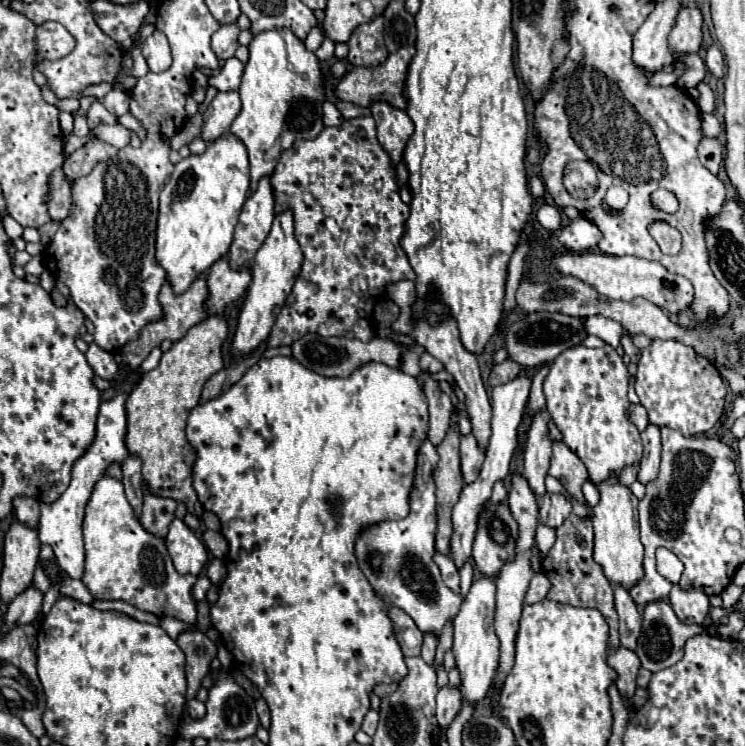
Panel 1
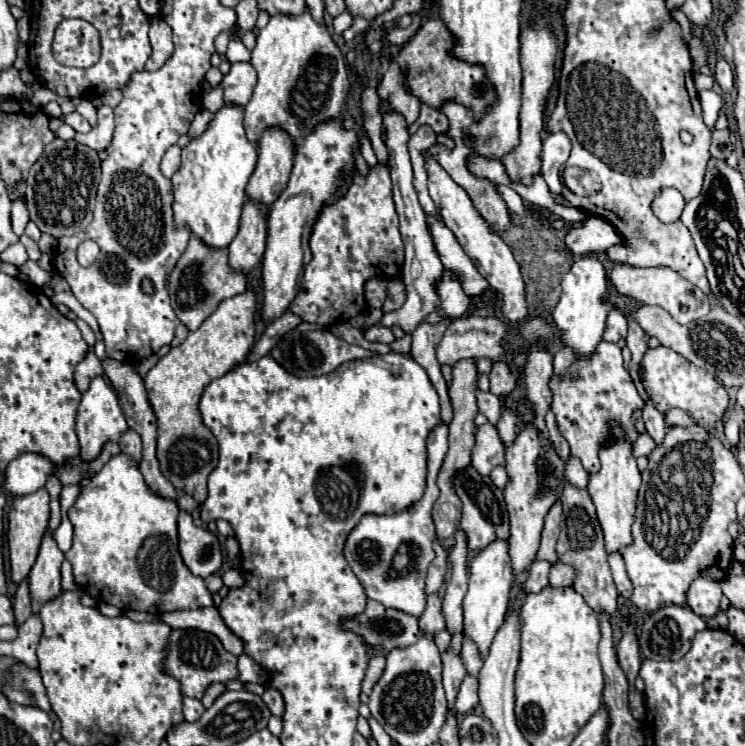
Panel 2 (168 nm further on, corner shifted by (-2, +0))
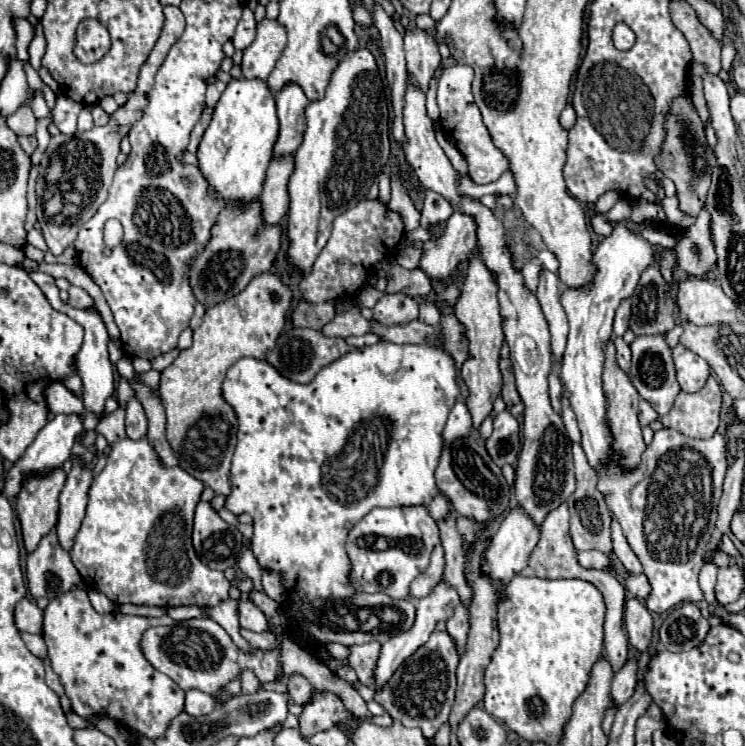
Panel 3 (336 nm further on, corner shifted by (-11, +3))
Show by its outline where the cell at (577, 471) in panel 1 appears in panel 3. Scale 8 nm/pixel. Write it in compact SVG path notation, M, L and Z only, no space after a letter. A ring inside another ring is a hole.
M553 370L549 374L549 398L551 398L551 406L557 412L561 410L561 390L563 390L563 384L559 384L559 374Z

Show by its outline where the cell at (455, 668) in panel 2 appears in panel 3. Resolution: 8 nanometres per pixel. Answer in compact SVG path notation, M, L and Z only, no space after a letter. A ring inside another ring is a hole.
M459 604L453 610L453 616L447 620L447 632L455 636L455 642L459 644L459 652L463 652L463 644L467 640L467 628L469 628L469 618L467 618L467 608Z

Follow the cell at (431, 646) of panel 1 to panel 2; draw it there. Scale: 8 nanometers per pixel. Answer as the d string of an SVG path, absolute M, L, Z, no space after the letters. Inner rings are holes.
M428 595L426 611L420 617L420 629L424 631L424 637L428 637L428 639L434 639L434 635L438 631L446 629L446 623L442 617L442 603L440 603L438 595Z

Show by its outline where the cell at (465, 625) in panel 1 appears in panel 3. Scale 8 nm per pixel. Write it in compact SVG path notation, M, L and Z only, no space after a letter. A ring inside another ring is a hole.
M519 504L511 508L509 514L503 518L497 534L491 538L491 546L485 552L485 562L483 562L483 572L491 576L493 584L499 590L499 598L503 598L505 586L511 582L511 578L523 570L523 564L527 564L527 556L531 554L531 548L535 548L535 544L539 542L539 534L541 534L539 526Z

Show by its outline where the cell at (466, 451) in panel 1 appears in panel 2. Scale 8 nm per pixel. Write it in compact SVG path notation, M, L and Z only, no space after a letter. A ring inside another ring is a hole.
M484 423L476 429L476 443L472 447L472 467L480 475L490 475L496 465L504 465L504 445L496 433L496 427Z

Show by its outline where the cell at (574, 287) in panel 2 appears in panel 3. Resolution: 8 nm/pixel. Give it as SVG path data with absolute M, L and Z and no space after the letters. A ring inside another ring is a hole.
M617 222L613 226L613 232L597 246L595 250L595 266L599 272L595 272L595 284L587 288L587 292L571 292L571 288L565 288L561 294L561 304L565 308L567 320L569 320L569 338L567 348L563 352L561 360L561 382L563 382L563 396L569 400L571 410L577 416L577 424L581 430L581 446L587 454L587 460L591 468L597 472L599 478L599 492L605 496L607 506L613 514L613 518L621 524L623 534L627 536L627 542L631 544L631 550L637 554L645 576L651 584L651 594L645 600L645 606L649 612L669 612L673 606L681 602L699 602L703 600L703 594L698 583L699 570L705 564L703 562L703 544L707 544L707 536L711 536L711 528L715 526L717 516L717 504L723 492L723 478L727 470L727 442L725 436L715 432L715 436L707 440L695 440L687 438L681 432L661 428L655 432L653 442L645 448L645 454L641 458L641 464L635 468L625 468L615 462L613 452L613 434L609 430L607 422L607 396L603 392L601 372L603 372L603 340L611 338L611 326L615 308L621 300L629 298L639 282L641 272L653 264L657 248L647 242L639 232L633 232L627 228L627 222ZM671 480L681 480L681 486L675 488L669 496Z

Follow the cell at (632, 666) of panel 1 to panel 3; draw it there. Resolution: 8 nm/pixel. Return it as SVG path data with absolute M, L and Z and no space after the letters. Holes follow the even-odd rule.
M629 598L625 602L623 620L625 620L625 632L629 636L629 644L637 652L647 652L651 642L651 630L653 630L653 618L647 606L637 598Z

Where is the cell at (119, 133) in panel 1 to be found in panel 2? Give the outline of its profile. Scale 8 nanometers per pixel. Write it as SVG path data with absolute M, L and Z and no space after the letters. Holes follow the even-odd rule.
M82 99L82 103L76 107L76 111L78 111L92 127L98 125L98 111L96 111L96 107L94 107L88 99Z

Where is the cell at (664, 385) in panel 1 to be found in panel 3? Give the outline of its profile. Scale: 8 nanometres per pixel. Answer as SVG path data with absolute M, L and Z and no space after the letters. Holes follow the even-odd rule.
M677 344L673 348L673 360L677 366L677 380L683 392L697 392L699 388L703 388L703 380L709 378L711 368L701 356L693 354L683 344Z

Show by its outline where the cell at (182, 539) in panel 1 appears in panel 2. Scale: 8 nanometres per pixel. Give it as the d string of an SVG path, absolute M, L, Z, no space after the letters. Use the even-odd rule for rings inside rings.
M184 511L178 515L178 549L184 565L198 577L208 577L222 567L222 547L216 535L192 523Z

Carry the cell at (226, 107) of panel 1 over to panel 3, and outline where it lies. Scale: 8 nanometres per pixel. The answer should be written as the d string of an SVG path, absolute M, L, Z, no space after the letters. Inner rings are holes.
M263 18L257 22L257 36L243 54L243 76L267 80L285 48L285 42L285 28L277 20Z

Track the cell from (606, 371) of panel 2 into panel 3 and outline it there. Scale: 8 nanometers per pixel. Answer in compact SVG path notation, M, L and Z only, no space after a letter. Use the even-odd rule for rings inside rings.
M615 338L615 346L617 346L617 360L619 360L619 366L627 372L629 362L631 362L631 350L629 350L629 344L625 344L623 338Z

